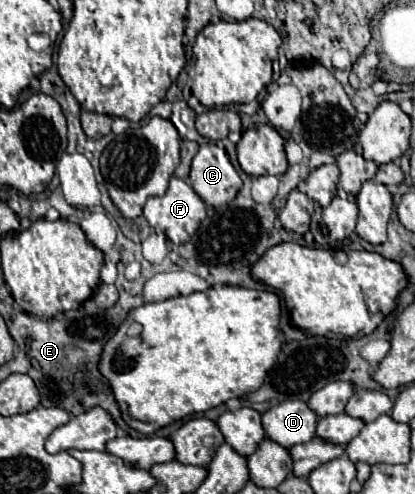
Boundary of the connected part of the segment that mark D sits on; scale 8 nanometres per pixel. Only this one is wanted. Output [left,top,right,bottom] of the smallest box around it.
[262,399,318,447]

